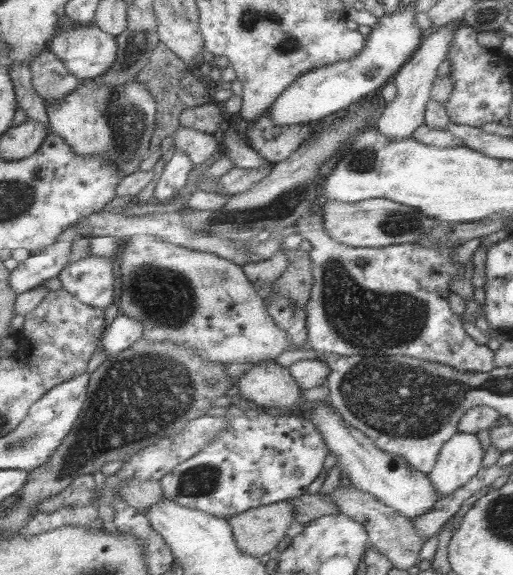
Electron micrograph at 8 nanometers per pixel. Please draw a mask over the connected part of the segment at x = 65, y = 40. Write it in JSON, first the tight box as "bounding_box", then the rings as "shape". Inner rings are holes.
{"bounding_box":[49,24,121,80],"shape":[[[76,24],[73,27],[67,27],[55,37],[49,48],[57,52],[57,56],[64,60],[73,74],[84,80],[96,79],[109,72],[109,69],[117,64],[121,50],[118,36],[105,32],[97,24]]]}

